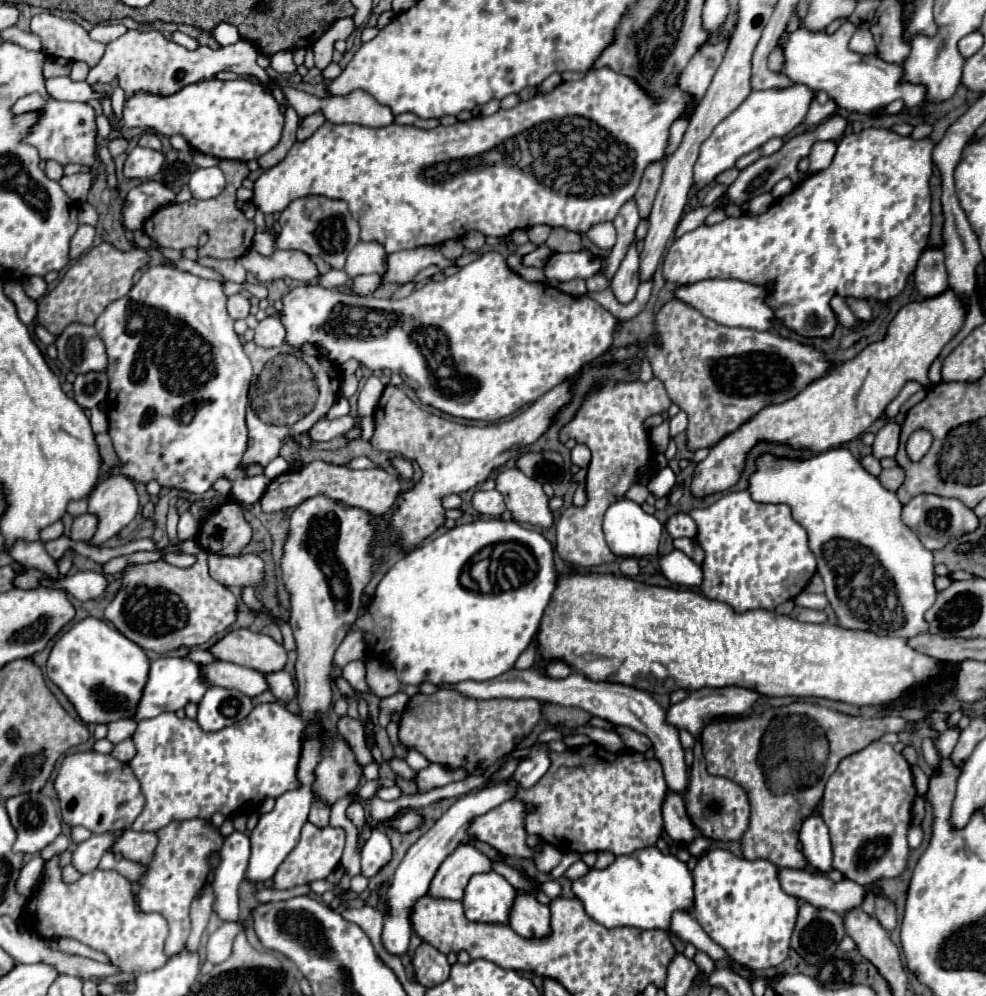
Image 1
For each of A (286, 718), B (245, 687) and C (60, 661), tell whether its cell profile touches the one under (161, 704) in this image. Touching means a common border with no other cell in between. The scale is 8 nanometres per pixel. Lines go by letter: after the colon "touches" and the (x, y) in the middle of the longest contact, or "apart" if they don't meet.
A: touches (156, 715)
B: touches (204, 675)
C: touches (143, 689)

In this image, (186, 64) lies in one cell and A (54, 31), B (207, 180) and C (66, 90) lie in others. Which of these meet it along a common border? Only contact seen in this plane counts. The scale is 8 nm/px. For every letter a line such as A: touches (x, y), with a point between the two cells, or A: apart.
A: touches (101, 58)
B: apart
C: touches (90, 84)

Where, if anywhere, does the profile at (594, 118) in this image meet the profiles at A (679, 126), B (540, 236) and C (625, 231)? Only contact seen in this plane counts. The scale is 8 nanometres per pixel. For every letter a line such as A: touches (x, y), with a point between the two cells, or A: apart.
A: touches (669, 132)
B: touches (539, 224)
C: touches (621, 208)

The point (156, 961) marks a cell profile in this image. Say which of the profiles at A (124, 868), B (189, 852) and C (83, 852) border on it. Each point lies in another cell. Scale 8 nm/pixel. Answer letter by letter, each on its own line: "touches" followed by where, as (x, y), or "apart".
A: touches (122, 874)
B: touches (164, 920)
C: touches (88, 872)

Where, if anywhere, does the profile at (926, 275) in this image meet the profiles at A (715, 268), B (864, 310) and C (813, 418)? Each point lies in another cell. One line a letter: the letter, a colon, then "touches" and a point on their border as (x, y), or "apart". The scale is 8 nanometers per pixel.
A: touches (918, 261)
B: apart
C: touches (935, 296)

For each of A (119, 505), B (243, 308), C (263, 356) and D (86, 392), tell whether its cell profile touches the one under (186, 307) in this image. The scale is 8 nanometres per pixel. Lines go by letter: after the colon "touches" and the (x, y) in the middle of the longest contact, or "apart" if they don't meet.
A: touches (122, 475)
B: touches (228, 311)
C: touches (244, 351)
D: touches (108, 387)

